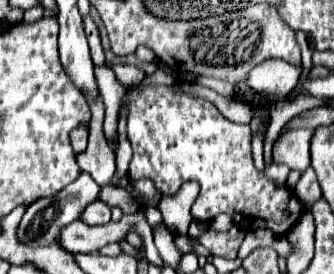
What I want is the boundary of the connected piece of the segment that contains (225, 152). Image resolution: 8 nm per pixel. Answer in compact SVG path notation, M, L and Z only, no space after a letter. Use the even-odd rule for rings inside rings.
M170 86L130 90L128 100L127 138L134 150L128 176L132 180L146 176L164 194L176 194L184 182L196 180L200 194L192 206L192 218L198 222L226 212L242 230L270 228L274 234L290 230L302 212L302 202L290 188L274 184L254 168L248 124L230 122L210 100L178 94Z

